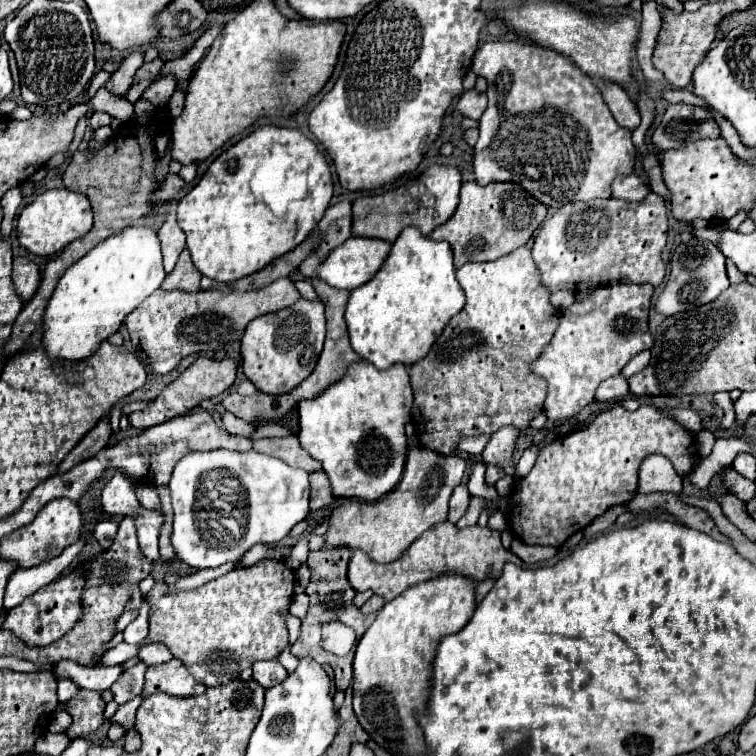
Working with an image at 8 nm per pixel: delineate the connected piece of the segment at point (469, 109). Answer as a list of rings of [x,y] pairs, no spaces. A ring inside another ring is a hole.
[[[468,90],[468,92],[464,92],[464,96],[458,100],[456,110],[458,110],[458,112],[462,112],[464,116],[468,116],[468,118],[480,120],[480,116],[484,114],[484,108],[486,108],[486,106],[488,106],[486,92]]]

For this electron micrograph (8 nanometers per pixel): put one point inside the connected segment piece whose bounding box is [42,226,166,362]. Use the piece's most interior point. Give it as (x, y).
(93, 298)

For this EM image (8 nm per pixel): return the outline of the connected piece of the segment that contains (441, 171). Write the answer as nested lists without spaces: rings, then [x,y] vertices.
[[[430,166],[420,178],[406,186],[384,192],[380,196],[360,196],[352,204],[352,234],[364,238],[382,238],[390,244],[408,226],[418,228],[424,236],[444,224],[458,206],[458,192],[462,186],[460,172],[454,166]]]

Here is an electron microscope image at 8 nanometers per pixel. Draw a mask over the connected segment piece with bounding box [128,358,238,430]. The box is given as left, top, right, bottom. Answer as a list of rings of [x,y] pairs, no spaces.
[[[198,358],[188,370],[184,370],[180,374],[178,380],[174,380],[170,386],[166,386],[164,392],[144,412],[130,414],[128,416],[130,426],[138,428],[138,430],[144,430],[144,428],[150,428],[150,426],[158,426],[166,420],[172,420],[176,416],[188,414],[190,410],[198,408],[202,400],[210,400],[210,398],[222,394],[226,388],[230,388],[234,384],[234,378],[236,378],[236,368],[238,368],[238,364],[232,358],[224,358],[222,362],[212,360],[212,358]]]

